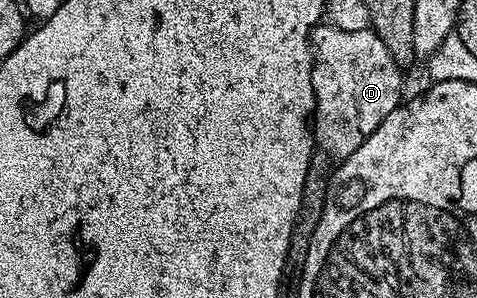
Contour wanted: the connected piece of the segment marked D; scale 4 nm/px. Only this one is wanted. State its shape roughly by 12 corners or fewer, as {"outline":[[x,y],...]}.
{"outline":[[371,28],[312,29],[313,142],[341,161],[401,104]]}

